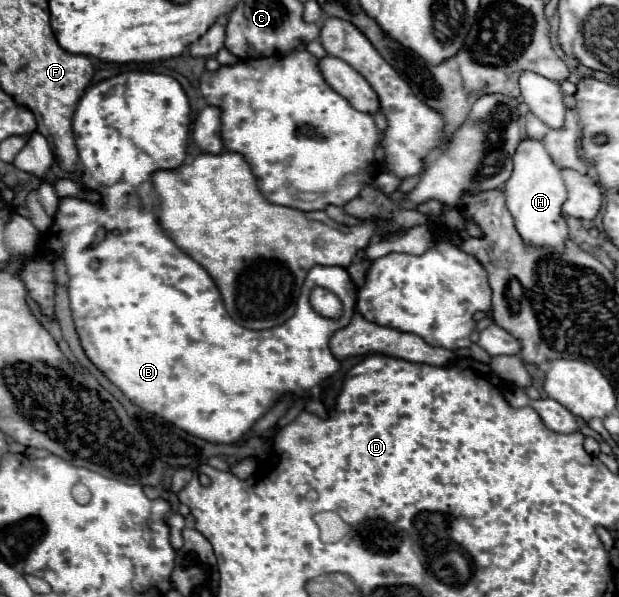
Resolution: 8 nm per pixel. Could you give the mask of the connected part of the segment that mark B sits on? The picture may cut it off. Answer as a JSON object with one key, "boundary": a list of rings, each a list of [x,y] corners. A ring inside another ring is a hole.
{"boundary":[[[124,72],[90,88],[82,96],[74,112],[74,138],[82,164],[80,186],[98,192],[100,202],[62,198],[54,222],[40,236],[36,258],[30,262],[22,262],[22,268],[18,268],[16,274],[24,282],[30,298],[42,308],[42,314],[54,316],[54,294],[50,294],[50,304],[40,302],[40,272],[54,272],[52,264],[62,258],[70,276],[68,292],[72,318],[80,344],[90,362],[114,386],[118,386],[132,404],[164,418],[166,422],[172,422],[192,436],[208,442],[232,444],[240,440],[284,392],[292,392],[296,396],[308,394],[308,408],[324,418],[326,408],[318,400],[318,382],[326,380],[340,368],[340,362],[332,356],[328,348],[328,340],[338,328],[344,328],[352,320],[356,286],[344,268],[314,266],[304,280],[296,314],[292,316],[292,320],[288,320],[288,324],[282,324],[280,328],[272,328],[268,332],[252,332],[238,326],[226,314],[222,296],[214,280],[204,268],[200,268],[200,264],[196,264],[188,254],[176,248],[176,244],[166,236],[156,218],[158,202],[154,200],[152,174],[160,168],[180,168],[180,164],[184,162],[190,124],[188,114],[190,104],[182,86],[166,74]],[[314,286],[322,286],[342,300],[344,316],[340,320],[322,318],[310,308],[308,296]]]}

